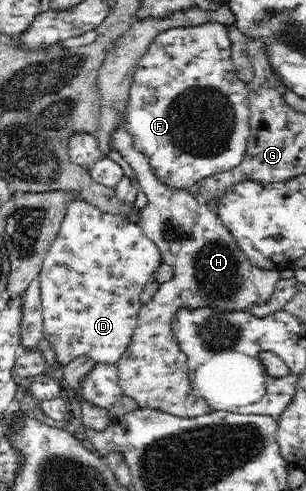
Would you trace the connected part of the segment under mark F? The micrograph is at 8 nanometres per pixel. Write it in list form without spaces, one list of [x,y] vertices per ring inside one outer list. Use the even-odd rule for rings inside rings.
[[[211,21],[196,27],[168,28],[149,42],[133,70],[123,126],[131,135],[135,151],[147,157],[159,182],[175,191],[187,191],[205,177],[229,171],[243,162],[249,136],[246,86],[237,76],[225,24]]]

